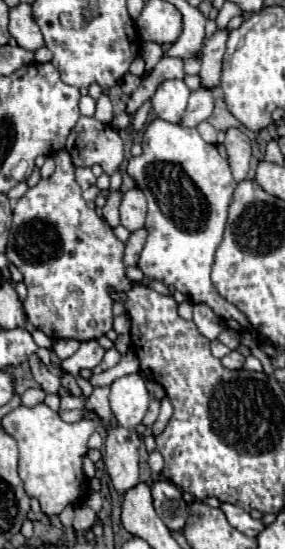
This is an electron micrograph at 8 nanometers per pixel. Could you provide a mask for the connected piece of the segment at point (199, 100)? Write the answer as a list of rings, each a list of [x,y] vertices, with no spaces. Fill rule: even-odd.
[[[198,89],[188,99],[186,115],[182,117],[180,127],[196,127],[198,123],[202,123],[212,115],[212,109],[214,109],[214,91]]]

